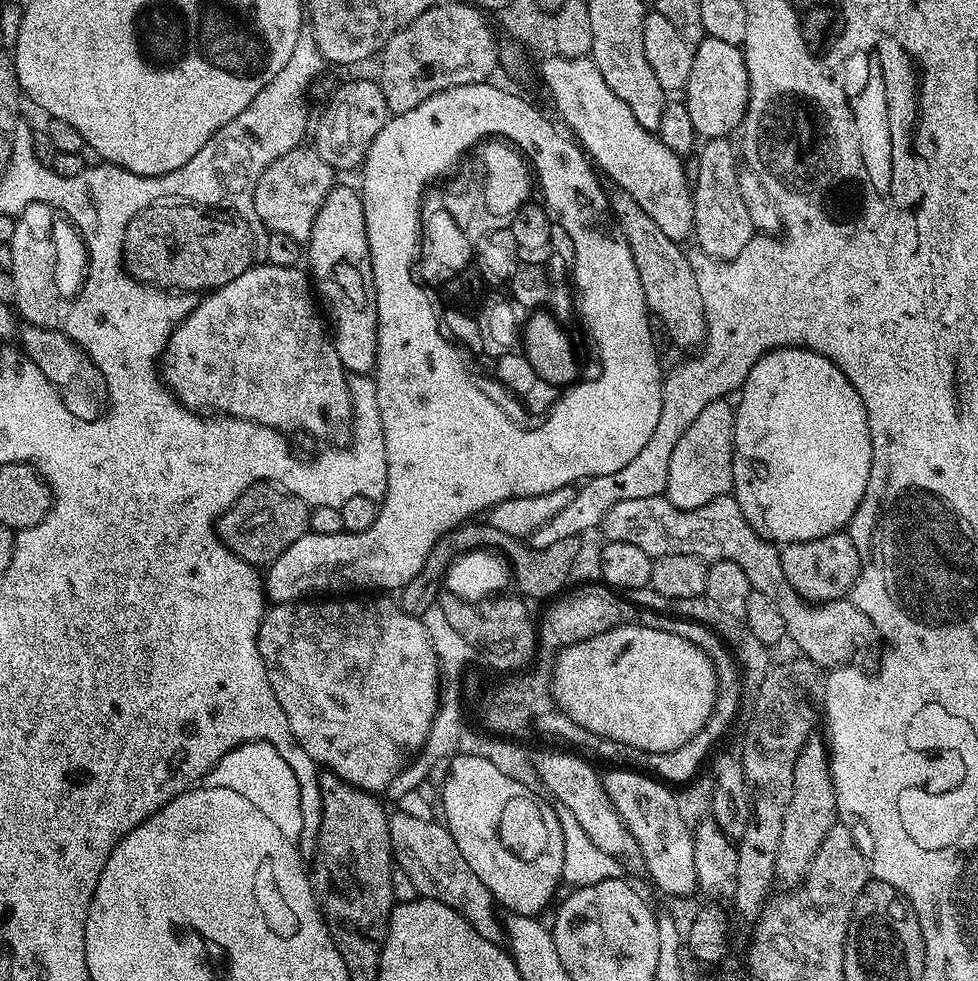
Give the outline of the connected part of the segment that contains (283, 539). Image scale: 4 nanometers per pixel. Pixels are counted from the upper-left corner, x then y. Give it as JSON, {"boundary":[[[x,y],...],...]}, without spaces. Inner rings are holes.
{"boundary":[[[276,486],[247,488],[216,521],[216,535],[220,541],[247,564],[273,564],[309,531],[309,506],[304,505],[298,497],[287,496],[284,492],[287,491]]]}

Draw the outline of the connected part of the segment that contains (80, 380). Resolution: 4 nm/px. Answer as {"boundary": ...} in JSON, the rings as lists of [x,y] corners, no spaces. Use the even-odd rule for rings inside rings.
{"boundary":[[[25,323],[19,329],[19,340],[24,355],[34,362],[34,366],[38,366],[38,370],[42,370],[42,374],[51,382],[55,392],[62,398],[66,410],[70,410],[70,414],[74,414],[74,418],[79,420],[100,419],[108,402],[108,391],[100,373],[100,365],[95,364],[76,345],[73,337],[63,336],[55,330]]]}

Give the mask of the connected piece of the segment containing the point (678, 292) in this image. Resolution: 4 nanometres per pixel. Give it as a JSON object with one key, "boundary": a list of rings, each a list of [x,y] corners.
{"boundary":[[[619,190],[613,191],[610,196],[610,207],[612,210],[613,216],[616,218],[616,225],[622,230],[622,234],[626,238],[626,242],[630,246],[630,254],[634,254],[634,266],[638,266],[638,278],[642,278],[642,294],[646,298],[646,302],[648,303],[648,311],[651,313],[653,317],[658,321],[660,319],[660,324],[662,327],[668,331],[668,336],[673,340],[674,343],[677,344],[680,348],[692,348],[688,350],[696,350],[703,345],[704,337],[708,335],[708,327],[706,326],[706,314],[704,313],[704,307],[702,306],[702,294],[698,294],[698,282],[694,278],[694,274],[692,273],[692,267],[690,266],[690,262],[688,261],[688,252],[685,251],[677,241],[671,240],[670,238],[666,238],[666,234],[662,234],[662,229],[656,225],[654,222],[654,218],[650,218],[650,214],[646,214],[646,210],[642,210],[642,206],[638,206],[638,202],[634,202],[634,198],[630,198],[630,194],[628,192],[622,192]]]}

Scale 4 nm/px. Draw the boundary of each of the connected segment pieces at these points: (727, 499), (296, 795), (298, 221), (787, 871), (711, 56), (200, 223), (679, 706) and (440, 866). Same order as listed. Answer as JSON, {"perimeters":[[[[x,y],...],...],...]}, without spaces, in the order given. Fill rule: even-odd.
{"perimeters":[[[[729,494],[726,496],[719,496],[714,498],[714,502],[706,502],[706,506],[698,506],[694,510],[682,510],[678,506],[674,506],[668,501],[667,495],[655,496],[654,498],[630,498],[627,502],[618,502],[618,506],[610,506],[608,513],[604,515],[604,522],[602,525],[602,533],[604,532],[603,539],[605,541],[617,540],[618,542],[630,542],[630,546],[638,546],[638,550],[646,550],[646,554],[653,558],[657,556],[665,556],[666,554],[690,554],[691,556],[697,556],[699,560],[705,562],[713,562],[715,560],[728,559],[730,562],[736,562],[738,566],[746,572],[746,576],[749,579],[749,586],[751,591],[761,592],[766,594],[766,598],[770,598],[770,602],[774,602],[774,606],[778,606],[778,614],[782,614],[782,620],[784,622],[784,631],[787,639],[793,640],[798,647],[801,648],[803,655],[809,660],[813,660],[817,666],[822,670],[831,670],[838,668],[849,663],[848,660],[856,651],[860,648],[860,643],[867,638],[868,635],[873,635],[874,625],[870,622],[870,618],[866,614],[862,614],[862,610],[858,610],[858,606],[852,603],[851,599],[845,598],[842,600],[825,600],[823,602],[812,603],[802,599],[794,590],[794,586],[790,586],[790,582],[786,578],[786,574],[782,574],[782,562],[780,561],[780,548],[777,547],[773,541],[763,540],[759,534],[755,532],[750,526],[750,522],[746,522],[746,518],[742,514],[742,510],[738,506],[735,495]]],[[[251,740],[249,744],[236,745],[195,787],[199,792],[232,792],[232,796],[240,796],[244,804],[251,806],[252,812],[268,820],[268,824],[284,836],[284,844],[292,848],[293,854],[300,854],[302,802],[298,778],[294,778],[294,770],[286,766],[286,758],[282,758],[272,744],[267,744],[265,740]]],[[[301,146],[282,154],[262,170],[262,178],[254,186],[254,202],[251,211],[265,224],[268,232],[286,234],[302,246],[307,245],[310,230],[314,230],[314,218],[326,194],[334,187],[334,170],[322,158],[318,158],[315,147]]],[[[816,734],[809,736],[794,762],[794,794],[790,798],[790,806],[786,806],[786,818],[782,822],[782,839],[778,841],[778,854],[776,855],[776,880],[784,883],[784,886],[799,885],[807,877],[808,867],[814,862],[826,834],[830,834],[830,830],[837,823],[838,809],[834,794],[836,781],[828,769],[830,748],[823,739],[820,741],[818,736]]],[[[705,36],[701,44],[695,45],[693,65],[688,84],[682,91],[682,102],[694,122],[697,137],[704,140],[722,140],[731,137],[732,131],[744,123],[748,109],[750,82],[744,61],[744,53],[730,42],[718,42],[718,38]]],[[[161,202],[151,204],[148,208],[143,208],[139,214],[126,226],[124,234],[124,267],[128,269],[128,274],[133,276],[135,280],[139,280],[142,284],[150,284],[157,288],[165,290],[175,290],[180,294],[204,294],[209,290],[215,290],[226,286],[226,282],[234,282],[234,278],[238,278],[238,274],[242,274],[247,268],[252,267],[254,263],[254,253],[256,250],[256,242],[254,239],[254,231],[250,225],[244,221],[243,215],[237,214],[235,211],[229,212],[207,212],[204,208],[195,208],[192,204],[172,204],[176,202]]],[[[619,624],[616,628],[606,630],[602,634],[592,636],[589,640],[583,640],[577,644],[572,644],[568,648],[561,648],[555,653],[556,665],[552,668],[552,680],[550,679],[550,695],[556,701],[557,708],[570,717],[578,726],[582,726],[588,732],[598,734],[603,740],[613,740],[619,744],[625,744],[638,750],[647,752],[673,752],[678,750],[686,742],[690,742],[699,736],[704,729],[708,719],[716,711],[716,701],[718,699],[718,673],[712,665],[707,653],[695,639],[670,634],[666,630],[654,630],[650,626],[641,624]]],[[[397,811],[388,821],[390,830],[390,842],[392,854],[399,871],[414,882],[417,893],[423,899],[437,900],[446,906],[450,906],[458,914],[462,914],[490,942],[503,945],[506,933],[499,916],[498,905],[493,900],[490,890],[482,886],[482,878],[470,870],[466,858],[462,858],[462,850],[458,850],[458,842],[450,835],[447,827],[435,819],[423,820],[422,818],[410,818],[410,814],[402,814]]]]}

